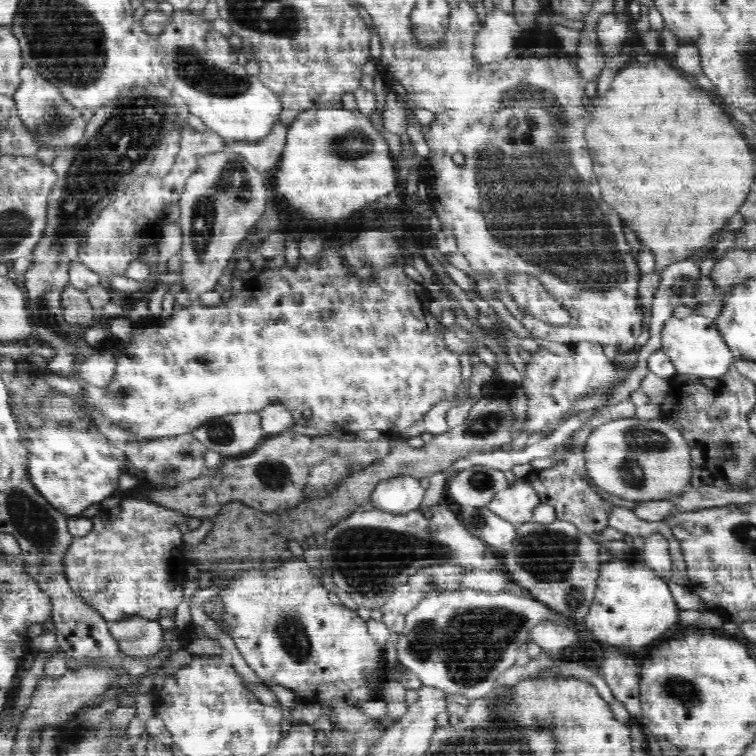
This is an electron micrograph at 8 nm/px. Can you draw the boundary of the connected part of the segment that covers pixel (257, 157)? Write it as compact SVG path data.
M276 120L270 134L257 143L227 142L225 148L240 153L255 169L263 173L277 168L286 146L287 131L288 127Z

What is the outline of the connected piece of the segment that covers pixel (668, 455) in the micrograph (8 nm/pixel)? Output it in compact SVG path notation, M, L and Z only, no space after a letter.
M637 416L616 418L590 433L585 469L604 491L620 500L640 503L676 499L693 475L690 444L682 434L662 420L640 420Z

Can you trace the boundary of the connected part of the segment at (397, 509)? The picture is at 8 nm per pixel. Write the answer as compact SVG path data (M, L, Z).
M395 477L379 483L370 496L369 507L393 514L408 513L420 509L425 492L419 479Z

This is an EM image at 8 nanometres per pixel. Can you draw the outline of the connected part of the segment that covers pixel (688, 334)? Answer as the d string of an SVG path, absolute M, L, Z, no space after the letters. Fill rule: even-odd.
M693 313L683 319L671 316L661 330L661 348L678 373L701 377L719 377L726 374L735 358L730 347L722 340L715 320Z

